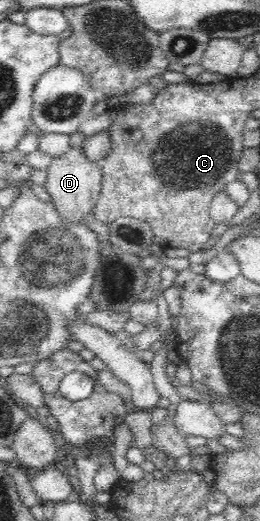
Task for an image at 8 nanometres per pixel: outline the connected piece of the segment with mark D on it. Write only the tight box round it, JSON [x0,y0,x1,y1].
[44,147,102,223]

